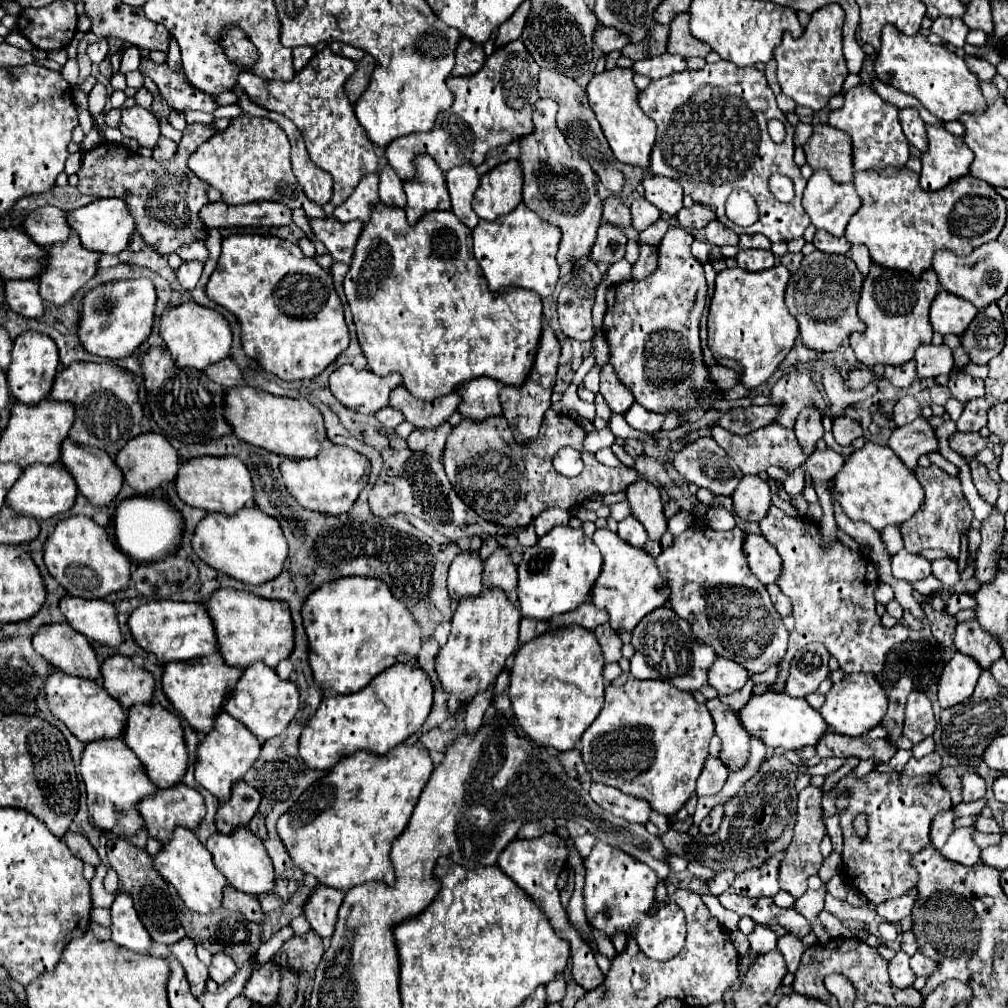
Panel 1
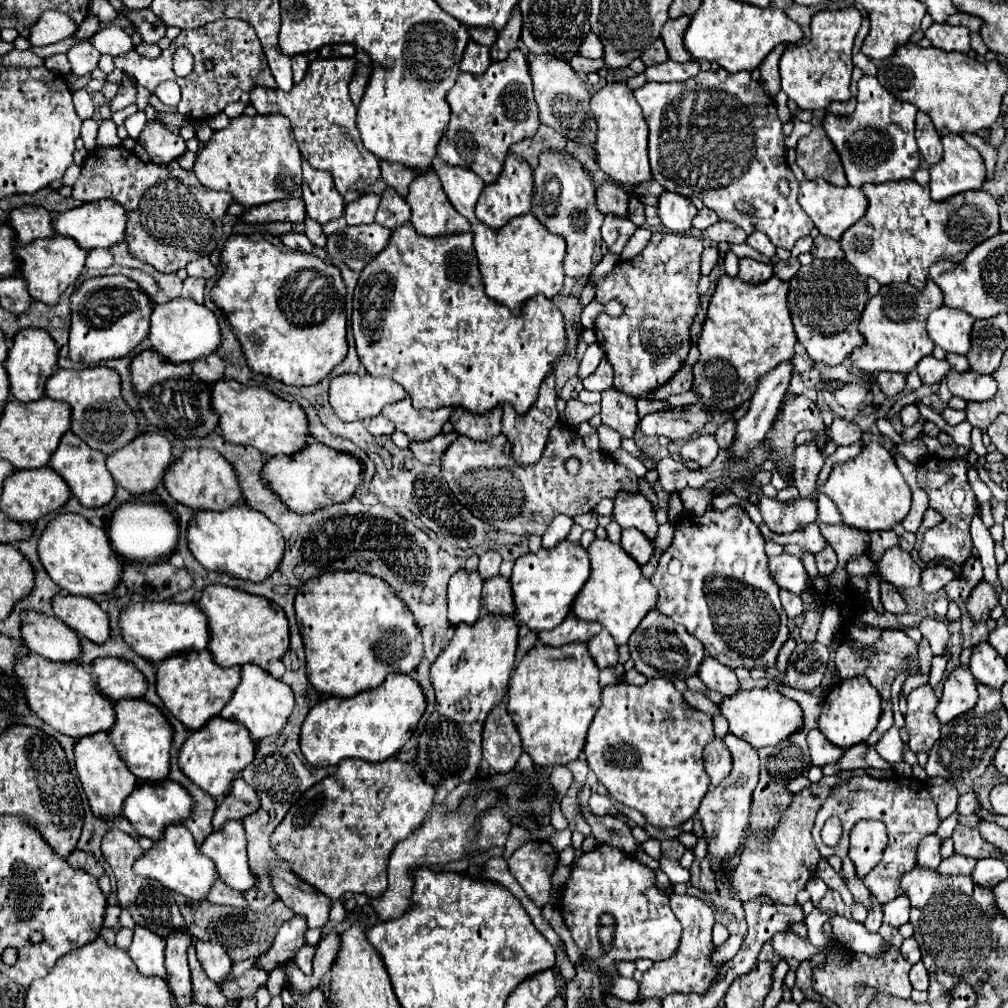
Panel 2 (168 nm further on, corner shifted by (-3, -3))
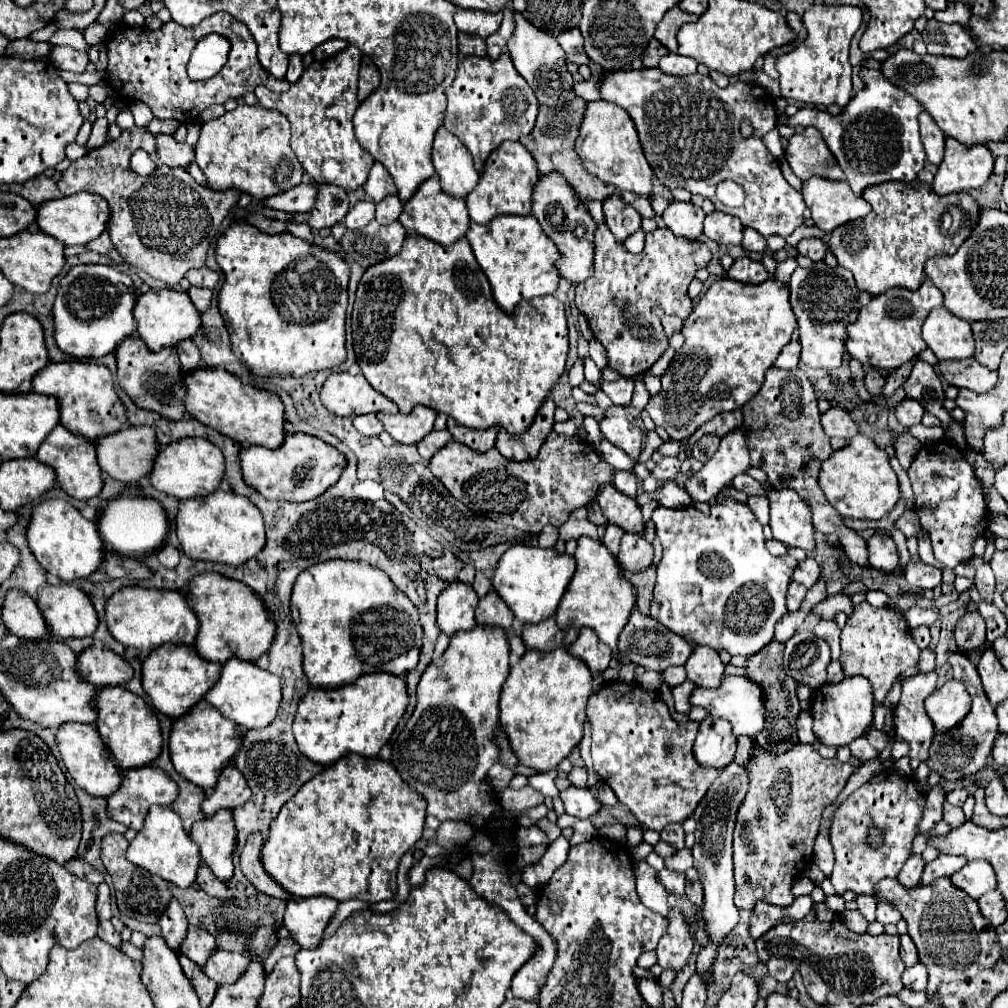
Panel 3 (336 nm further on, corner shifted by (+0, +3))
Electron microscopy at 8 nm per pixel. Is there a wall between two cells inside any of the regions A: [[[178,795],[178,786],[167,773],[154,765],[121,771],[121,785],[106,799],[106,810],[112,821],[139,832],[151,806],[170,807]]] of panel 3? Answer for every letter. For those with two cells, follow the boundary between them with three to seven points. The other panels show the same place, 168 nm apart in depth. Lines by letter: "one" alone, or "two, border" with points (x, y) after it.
A: one

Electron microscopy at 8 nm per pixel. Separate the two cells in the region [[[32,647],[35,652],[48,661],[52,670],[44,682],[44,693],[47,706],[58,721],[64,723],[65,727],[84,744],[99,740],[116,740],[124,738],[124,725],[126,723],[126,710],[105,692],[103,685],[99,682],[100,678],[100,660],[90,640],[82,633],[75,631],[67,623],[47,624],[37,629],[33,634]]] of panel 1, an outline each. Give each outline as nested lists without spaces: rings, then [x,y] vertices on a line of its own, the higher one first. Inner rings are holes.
[[[67,623],[47,624],[33,634],[32,647],[53,669],[99,680],[100,660],[90,640]]]
[[[52,669],[44,682],[44,693],[47,706],[58,721],[84,744],[99,740],[116,740],[124,738],[126,710],[105,692],[99,680],[84,679],[69,675],[61,670]]]

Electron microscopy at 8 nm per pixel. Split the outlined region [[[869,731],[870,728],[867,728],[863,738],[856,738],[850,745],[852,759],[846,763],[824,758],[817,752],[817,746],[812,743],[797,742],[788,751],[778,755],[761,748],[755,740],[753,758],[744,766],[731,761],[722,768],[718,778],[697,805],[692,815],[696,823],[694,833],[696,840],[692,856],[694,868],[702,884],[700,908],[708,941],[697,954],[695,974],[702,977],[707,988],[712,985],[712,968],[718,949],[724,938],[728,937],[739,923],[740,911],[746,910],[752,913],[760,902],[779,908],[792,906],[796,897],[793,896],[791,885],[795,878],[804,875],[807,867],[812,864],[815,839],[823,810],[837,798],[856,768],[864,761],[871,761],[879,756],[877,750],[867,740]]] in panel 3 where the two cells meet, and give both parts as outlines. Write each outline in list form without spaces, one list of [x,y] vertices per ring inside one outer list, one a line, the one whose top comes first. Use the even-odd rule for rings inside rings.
[[[867,728],[863,738],[856,738],[856,741],[850,745],[852,759],[846,763],[837,759],[824,758],[817,752],[817,746],[812,743],[797,742],[788,751],[778,755],[772,751],[766,751],[757,744],[756,740],[754,741],[753,758],[744,764],[749,774],[749,786],[746,787],[741,806],[738,806],[732,842],[736,885],[734,902],[740,911],[746,910],[752,913],[760,902],[779,908],[792,906],[796,897],[793,896],[791,885],[795,878],[804,875],[807,867],[812,864],[815,839],[823,810],[837,798],[856,768],[864,761],[871,761],[879,756],[877,750],[867,740],[869,731],[870,728]]]
[[[731,761],[729,765],[720,770],[718,778],[711,784],[692,815],[696,823],[694,833],[696,840],[692,848],[692,856],[694,868],[697,870],[702,884],[702,905],[700,908],[705,921],[703,928],[708,936],[706,946],[703,946],[697,954],[695,974],[702,977],[707,988],[712,985],[712,968],[721,942],[724,942],[724,938],[732,933],[740,921],[740,909],[734,902],[736,885],[732,842],[738,806],[741,806],[748,786],[749,774],[745,767]]]

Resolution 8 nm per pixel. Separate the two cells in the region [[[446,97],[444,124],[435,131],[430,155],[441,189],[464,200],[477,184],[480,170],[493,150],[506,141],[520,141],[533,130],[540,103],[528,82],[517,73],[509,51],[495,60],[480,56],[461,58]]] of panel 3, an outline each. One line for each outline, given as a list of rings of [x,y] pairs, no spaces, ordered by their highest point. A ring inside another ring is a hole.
[[[509,51],[495,60],[468,56],[459,61],[453,83],[446,91],[445,128],[465,145],[477,171],[483,169],[487,157],[506,141],[520,141],[535,126],[538,103],[528,82],[517,73]]]
[[[441,125],[435,131],[430,155],[441,189],[464,200],[480,178],[480,171],[473,165],[473,159],[465,145]]]

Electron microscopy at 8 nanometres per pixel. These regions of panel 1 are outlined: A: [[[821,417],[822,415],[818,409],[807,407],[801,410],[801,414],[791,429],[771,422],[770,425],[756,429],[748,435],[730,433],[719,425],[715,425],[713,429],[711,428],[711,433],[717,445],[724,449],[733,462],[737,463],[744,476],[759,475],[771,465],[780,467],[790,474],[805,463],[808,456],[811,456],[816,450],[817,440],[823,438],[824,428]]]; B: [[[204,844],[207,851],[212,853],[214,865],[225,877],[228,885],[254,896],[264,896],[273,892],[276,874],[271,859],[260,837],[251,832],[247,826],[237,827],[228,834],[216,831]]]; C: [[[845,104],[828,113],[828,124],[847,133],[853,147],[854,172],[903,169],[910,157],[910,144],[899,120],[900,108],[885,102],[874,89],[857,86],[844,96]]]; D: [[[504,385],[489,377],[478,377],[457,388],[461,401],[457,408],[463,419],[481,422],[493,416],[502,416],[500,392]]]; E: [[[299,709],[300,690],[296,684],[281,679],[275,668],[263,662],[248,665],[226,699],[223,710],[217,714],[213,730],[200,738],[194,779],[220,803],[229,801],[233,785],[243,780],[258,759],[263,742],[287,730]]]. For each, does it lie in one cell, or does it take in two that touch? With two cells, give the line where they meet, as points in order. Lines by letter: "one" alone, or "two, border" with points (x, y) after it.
A: two, border (792, 428), (803, 451), (808, 455)
B: one
C: one
D: one
E: two, border (223, 710), (234, 716), (262, 743)

